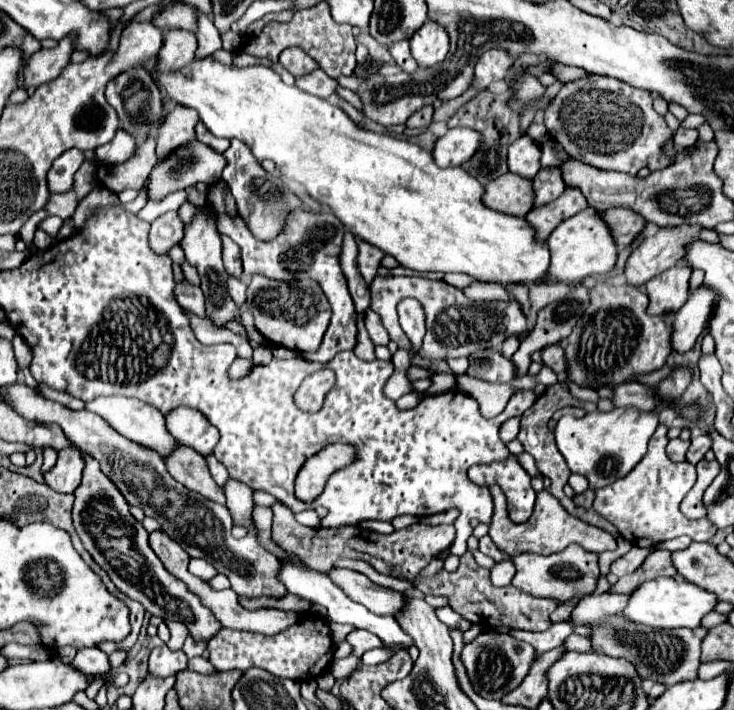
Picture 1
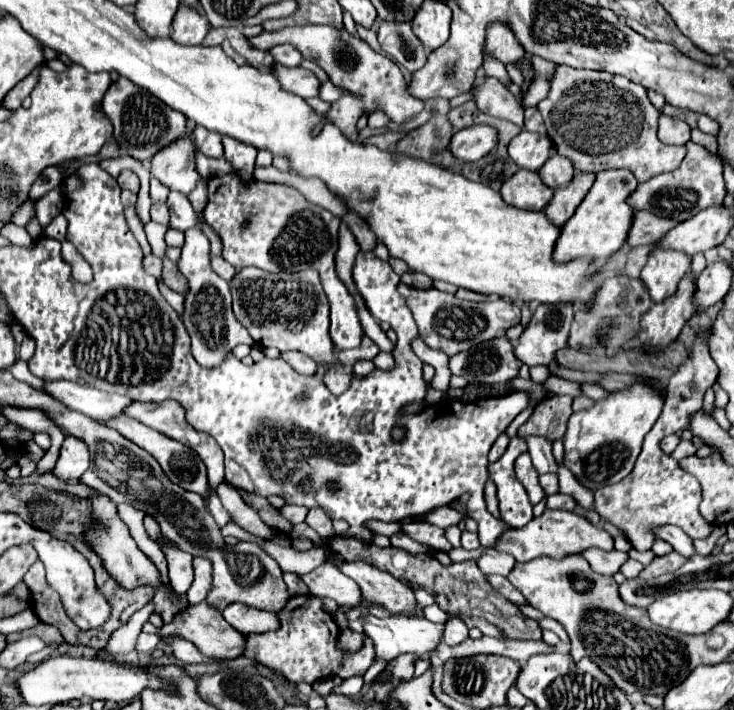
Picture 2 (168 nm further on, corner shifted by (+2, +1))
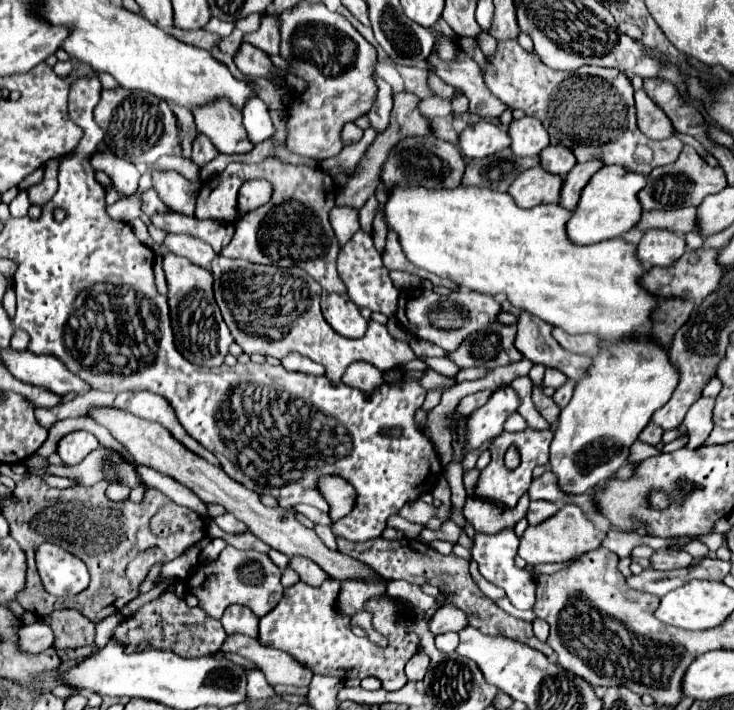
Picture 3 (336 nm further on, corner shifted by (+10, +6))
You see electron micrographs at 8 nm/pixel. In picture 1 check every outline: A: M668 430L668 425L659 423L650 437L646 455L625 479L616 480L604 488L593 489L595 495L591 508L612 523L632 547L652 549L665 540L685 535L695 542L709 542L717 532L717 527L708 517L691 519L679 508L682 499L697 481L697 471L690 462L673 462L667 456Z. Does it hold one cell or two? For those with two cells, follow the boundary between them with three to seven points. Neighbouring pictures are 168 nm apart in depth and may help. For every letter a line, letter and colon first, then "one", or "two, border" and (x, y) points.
A: one

